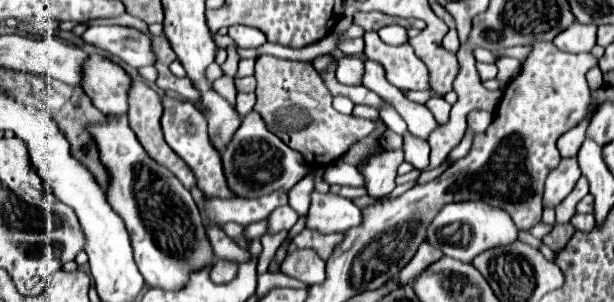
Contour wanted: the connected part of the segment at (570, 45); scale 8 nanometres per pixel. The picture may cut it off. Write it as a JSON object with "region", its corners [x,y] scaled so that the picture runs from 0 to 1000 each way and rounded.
{"region":[[[933,73],[927,93],[920,93],[914,113],[907,113],[907,126],[901,132],[907,159],[920,166],[920,172],[959,172],[969,152],[969,106],[972,86],[969,79],[943,79]]]}

